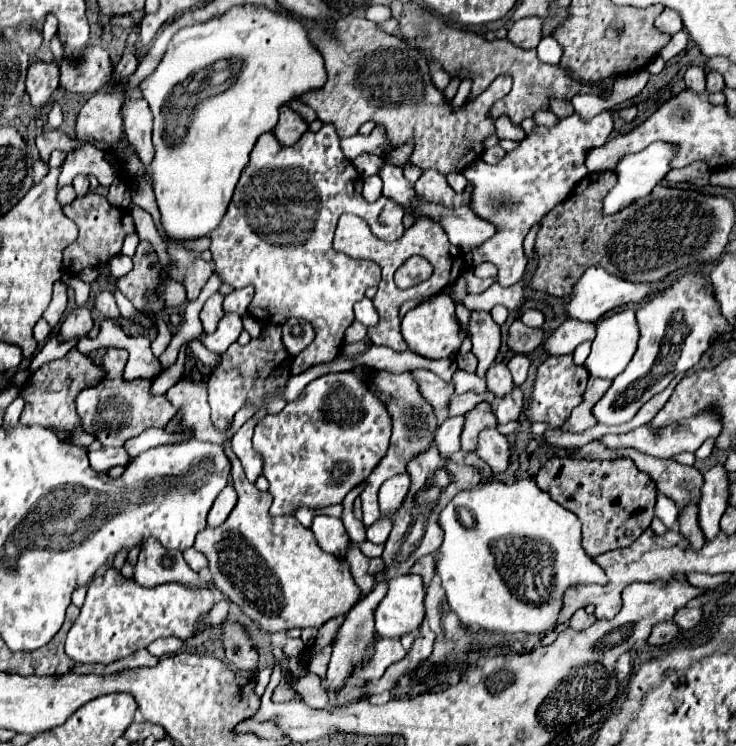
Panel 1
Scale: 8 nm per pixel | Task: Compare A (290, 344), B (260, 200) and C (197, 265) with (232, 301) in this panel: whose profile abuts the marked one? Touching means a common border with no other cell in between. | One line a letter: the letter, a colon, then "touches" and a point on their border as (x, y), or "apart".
A: apart
B: touches (252, 296)
C: apart

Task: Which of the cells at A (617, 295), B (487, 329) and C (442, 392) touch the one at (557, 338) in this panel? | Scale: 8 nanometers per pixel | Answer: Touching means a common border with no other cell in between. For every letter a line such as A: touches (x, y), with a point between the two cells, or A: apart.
A: touches (581, 319)
B: apart
C: apart

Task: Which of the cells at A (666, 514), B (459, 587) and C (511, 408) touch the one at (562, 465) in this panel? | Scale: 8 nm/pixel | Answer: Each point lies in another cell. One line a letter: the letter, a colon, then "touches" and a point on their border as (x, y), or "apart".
A: touches (654, 505)
B: touches (570, 511)
C: apart

